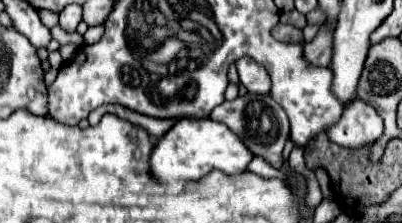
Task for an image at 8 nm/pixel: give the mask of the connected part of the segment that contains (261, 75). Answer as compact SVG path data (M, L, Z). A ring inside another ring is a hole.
M241 57L237 61L237 71L239 71L239 79L241 85L247 87L247 91L251 93L269 93L271 91L271 79L269 73L263 65L259 65L255 59L251 57Z

